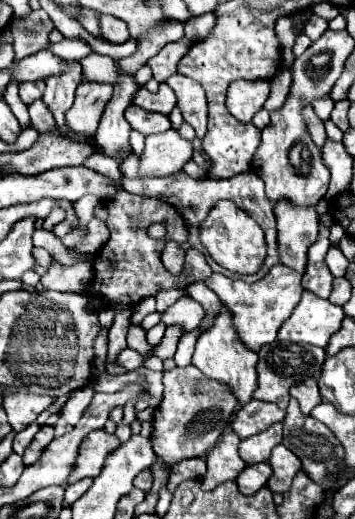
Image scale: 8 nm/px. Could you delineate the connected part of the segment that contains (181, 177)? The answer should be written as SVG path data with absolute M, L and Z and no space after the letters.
M177 171L173 175L167 175L167 177L161 177L161 179L129 179L129 177L123 177L121 181L121 187L133 195L143 195L143 197L153 197L153 199L163 199L167 201L169 205L173 205L175 209L179 209L187 229L189 229L189 245L193 249L201 247L201 241L199 241L199 225L203 223L203 219L207 217L209 209L217 203L217 199L231 199L239 209L243 209L247 215L253 215L253 219L259 223L259 227L265 231L265 239L267 239L267 259L263 263L263 267L255 273L255 275L247 275L247 277L239 277L235 273L231 273L229 277L231 279L241 279L245 283L255 283L259 279L263 279L269 269L273 265L279 263L279 253L277 253L277 231L275 231L275 215L273 215L273 207L271 203L267 201L267 195L265 195L265 189L263 189L263 183L261 183L261 177L255 175L253 171L245 171L245 173L239 173L231 179L193 179L189 177L187 173L183 171Z

